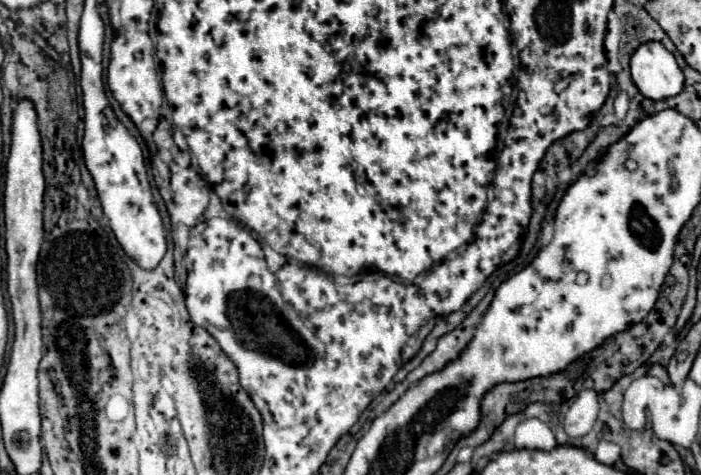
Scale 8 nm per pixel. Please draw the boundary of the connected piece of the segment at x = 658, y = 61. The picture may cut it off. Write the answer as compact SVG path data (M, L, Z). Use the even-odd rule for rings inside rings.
M647 42L633 54L631 76L639 92L651 100L677 96L685 84L675 56L659 42Z

